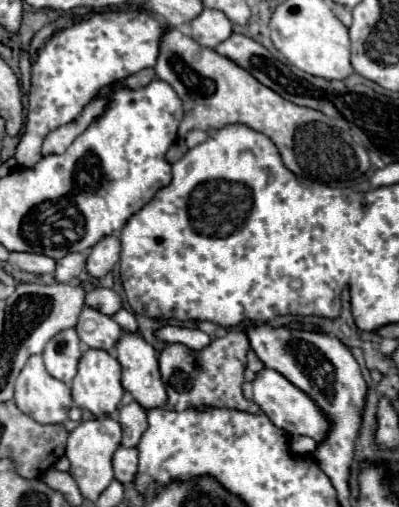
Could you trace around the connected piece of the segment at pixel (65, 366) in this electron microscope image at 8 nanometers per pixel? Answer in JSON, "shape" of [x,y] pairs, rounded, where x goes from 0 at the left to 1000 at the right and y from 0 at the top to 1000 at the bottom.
{"shape":[[[165,649],[135,661],[110,688],[110,716],[120,736],[160,755],[180,755],[180,748],[190,744],[201,704],[206,688],[190,649]]]}

